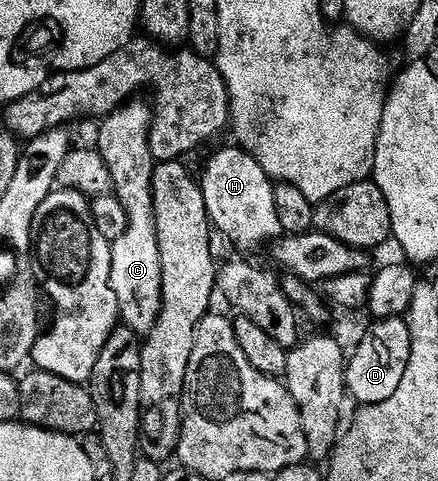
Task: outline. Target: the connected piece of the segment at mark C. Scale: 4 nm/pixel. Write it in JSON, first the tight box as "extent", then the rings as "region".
{"extent":[94,99,164,335],"region":[[[133,99],[109,117],[99,122],[100,134],[94,141],[100,150],[106,167],[110,167],[110,179],[114,195],[126,211],[126,235],[112,242],[110,283],[120,308],[119,320],[135,333],[147,335],[159,319],[164,305],[162,281],[162,256],[159,254],[158,227],[155,223],[154,179],[157,162],[152,158],[150,135],[154,109],[151,104],[143,105],[140,99]]]}

